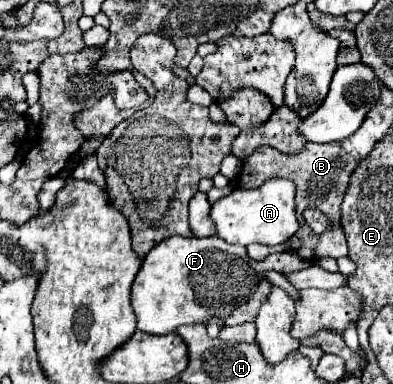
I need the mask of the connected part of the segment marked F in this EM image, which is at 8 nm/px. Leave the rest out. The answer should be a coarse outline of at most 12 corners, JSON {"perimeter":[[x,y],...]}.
{"perimeter":[[217,236],[167,238],[133,282],[137,328],[227,318],[261,274]]}

